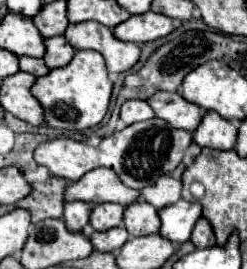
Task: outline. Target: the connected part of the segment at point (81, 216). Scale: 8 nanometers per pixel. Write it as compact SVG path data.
M68 202L64 204L64 214L62 220L70 232L82 232L88 228L88 218L90 218L92 206L86 202Z

